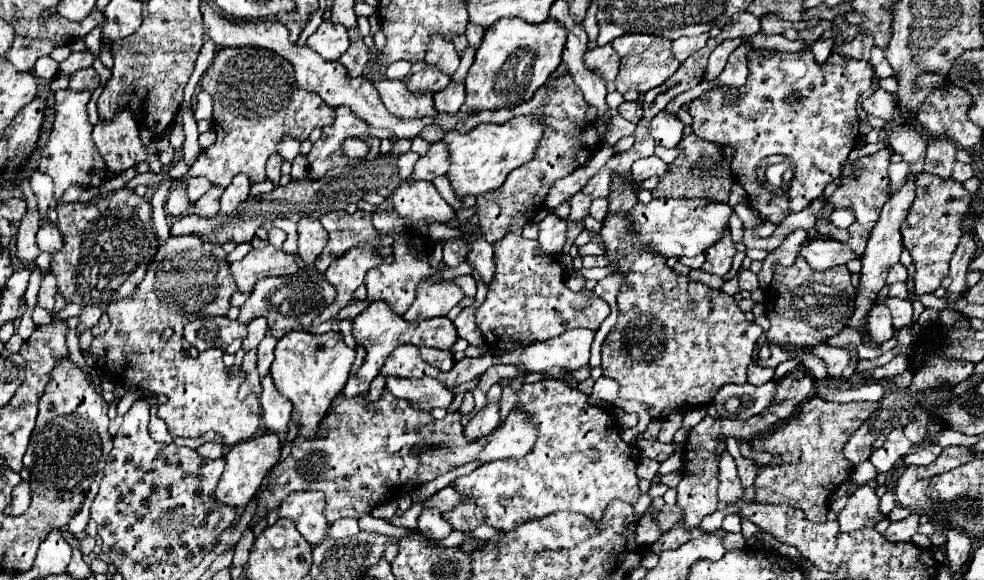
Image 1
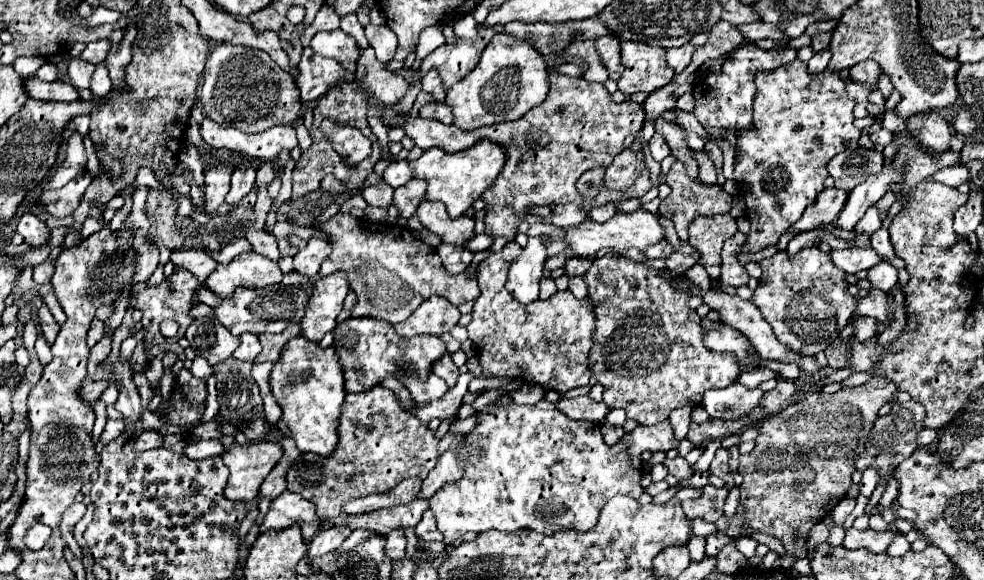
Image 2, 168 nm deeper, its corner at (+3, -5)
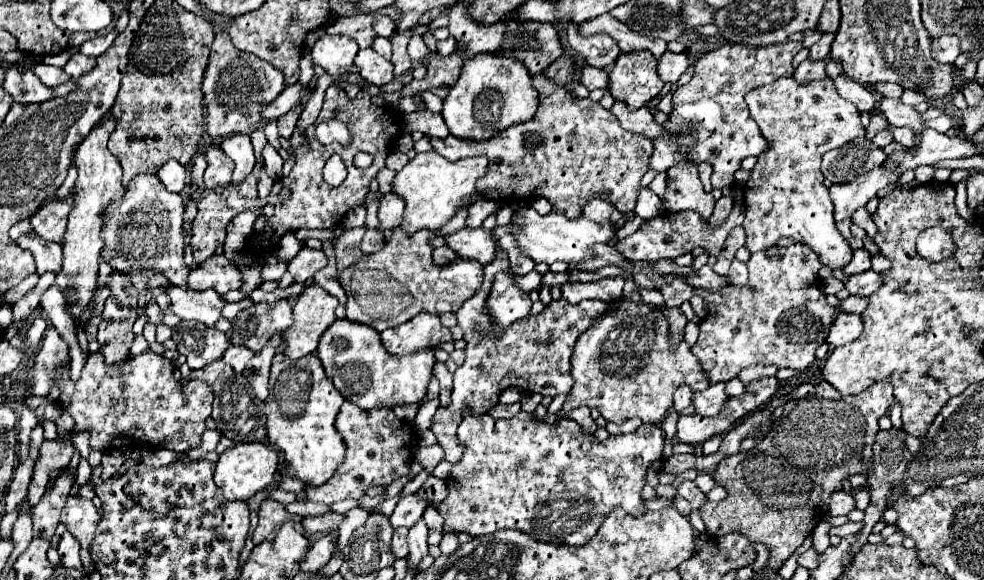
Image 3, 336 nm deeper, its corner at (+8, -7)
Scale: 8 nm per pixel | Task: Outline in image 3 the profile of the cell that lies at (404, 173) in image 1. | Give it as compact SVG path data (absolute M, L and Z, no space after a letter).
M385 167L385 169L381 169L381 171L377 173L377 181L379 181L379 193L381 193L381 195L389 193L393 177L395 177L395 171L391 171L391 169L387 169L387 167Z

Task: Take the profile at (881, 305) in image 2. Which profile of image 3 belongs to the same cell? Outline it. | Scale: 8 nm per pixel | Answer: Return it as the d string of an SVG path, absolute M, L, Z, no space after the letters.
M849 295L847 299L841 301L841 311L845 313L863 313L863 309L867 307L867 297L853 297Z

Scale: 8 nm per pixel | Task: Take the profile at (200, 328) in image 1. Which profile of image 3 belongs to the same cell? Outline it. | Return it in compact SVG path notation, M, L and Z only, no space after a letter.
M181 321L173 327L171 339L177 343L177 353L187 357L191 369L201 369L217 359L227 349L227 335L215 327L199 325L197 321Z

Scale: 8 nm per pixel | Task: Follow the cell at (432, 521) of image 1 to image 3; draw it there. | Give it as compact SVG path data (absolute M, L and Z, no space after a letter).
M427 507L423 519L429 525L429 545L439 545L443 537L443 517L435 507Z

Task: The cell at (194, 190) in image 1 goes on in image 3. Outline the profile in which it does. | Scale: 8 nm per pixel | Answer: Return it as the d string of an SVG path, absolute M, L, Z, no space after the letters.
M171 159L157 171L157 177L169 191L181 193L187 185L187 167L181 165L179 161Z

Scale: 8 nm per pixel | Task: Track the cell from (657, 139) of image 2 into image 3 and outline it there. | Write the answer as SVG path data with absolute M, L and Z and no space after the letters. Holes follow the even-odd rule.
M787 41L783 45L769 45L763 49L751 49L743 45L715 45L695 61L695 75L689 83L673 93L671 117L663 123L665 135L653 141L653 155L649 169L665 173L669 167L681 161L693 161L695 165L707 161L713 167L711 183L717 189L735 185L735 171L749 155L761 155L769 149L769 141L761 135L757 123L751 119L745 95L757 87L777 81L779 77L791 77L791 59L801 51L801 43ZM689 129L695 131L695 147L689 153Z

